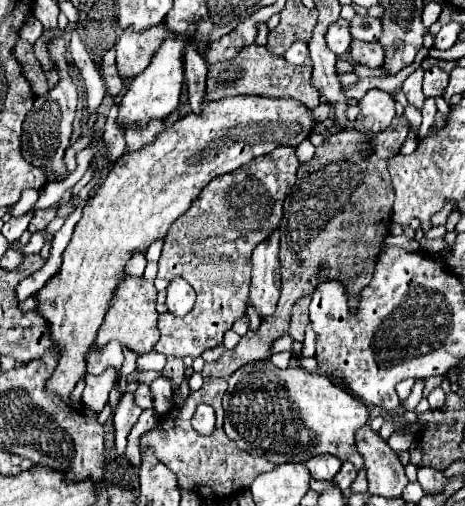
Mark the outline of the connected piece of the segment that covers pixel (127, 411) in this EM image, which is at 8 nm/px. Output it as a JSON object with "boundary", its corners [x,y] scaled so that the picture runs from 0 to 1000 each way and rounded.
{"boundary":[[[267,775],[249,818],[245,818],[245,893],[249,905],[262,909],[267,893],[271,893],[271,862],[284,850],[284,842],[292,838],[297,822],[305,818],[305,810],[288,798],[284,775]]]}

